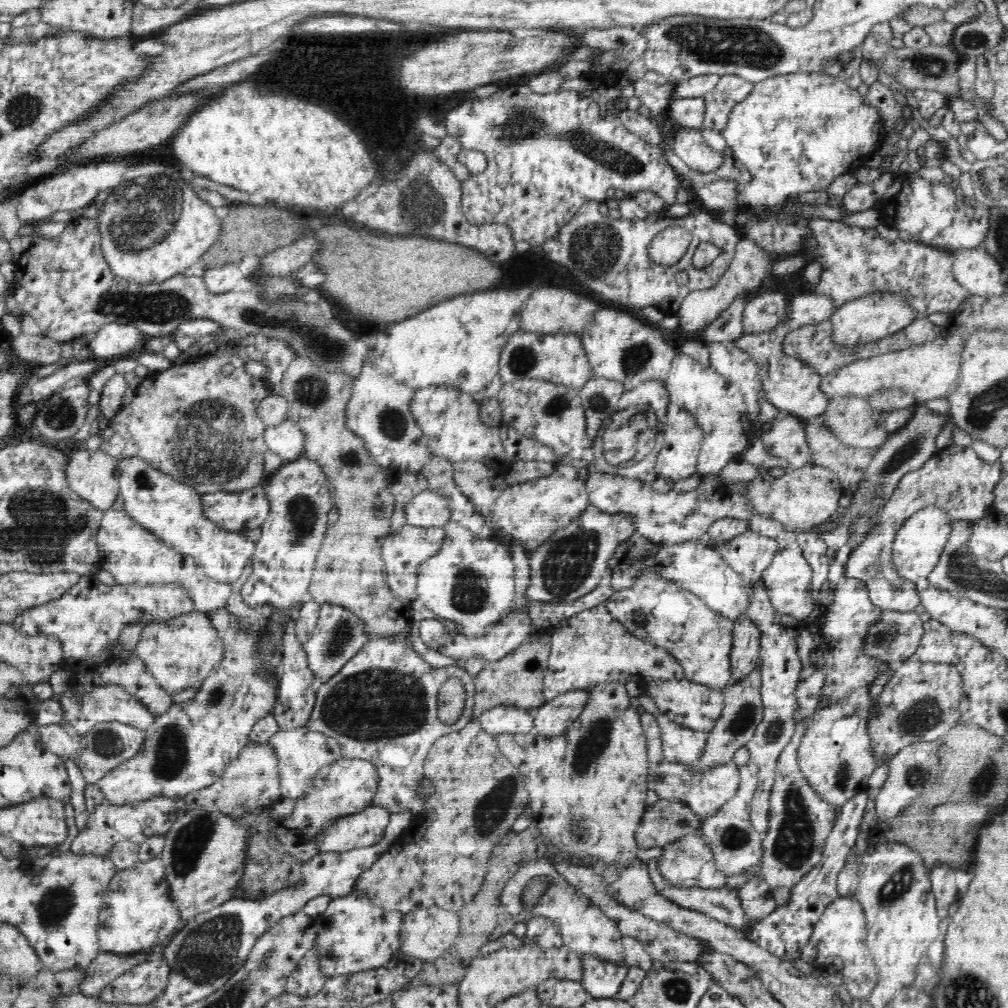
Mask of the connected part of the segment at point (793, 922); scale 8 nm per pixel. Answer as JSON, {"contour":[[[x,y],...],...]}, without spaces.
{"contour":[[[864,789],[856,793],[856,796],[849,798],[839,809],[835,825],[832,832],[827,836],[822,858],[818,866],[807,872],[791,888],[790,902],[784,906],[777,906],[772,914],[766,916],[764,920],[752,922],[748,930],[747,938],[754,941],[760,948],[767,950],[770,954],[778,956],[782,961],[801,961],[802,949],[810,942],[814,926],[819,922],[826,908],[838,898],[837,878],[841,868],[848,858],[852,849],[855,849],[856,835],[860,831],[860,822],[866,810],[868,793]]]}

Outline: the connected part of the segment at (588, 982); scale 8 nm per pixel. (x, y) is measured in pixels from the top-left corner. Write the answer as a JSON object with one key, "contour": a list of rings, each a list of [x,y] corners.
{"contour":[[[584,956],[581,960],[580,981],[586,991],[590,992],[594,999],[614,998],[622,981],[626,979],[629,968],[617,966],[598,956]]]}

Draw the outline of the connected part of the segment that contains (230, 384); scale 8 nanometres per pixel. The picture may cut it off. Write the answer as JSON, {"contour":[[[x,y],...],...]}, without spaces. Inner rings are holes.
{"contour":[[[223,336],[209,337],[202,347],[196,345],[195,351],[184,352],[192,361],[172,364],[168,369],[151,372],[141,380],[132,402],[108,420],[114,436],[102,441],[99,450],[118,460],[140,458],[156,470],[172,474],[174,480],[188,484],[200,496],[217,491],[242,493],[266,480],[268,474],[264,471],[264,454],[267,447],[263,432],[267,424],[260,415],[260,402],[270,394],[270,383],[246,373],[246,358],[243,355],[226,354],[223,347],[230,344]],[[224,368],[228,368],[228,372],[230,368],[234,370],[226,375],[222,374]]]}

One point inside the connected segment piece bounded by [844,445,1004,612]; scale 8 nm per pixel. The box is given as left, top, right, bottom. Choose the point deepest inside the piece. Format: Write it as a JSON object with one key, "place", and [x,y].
{"place":[962,484]}

